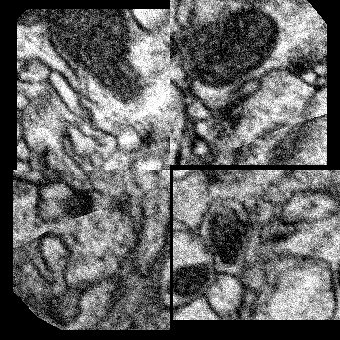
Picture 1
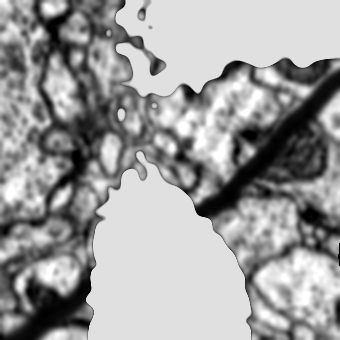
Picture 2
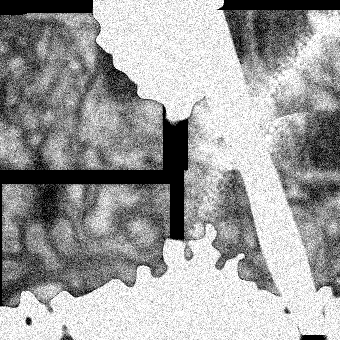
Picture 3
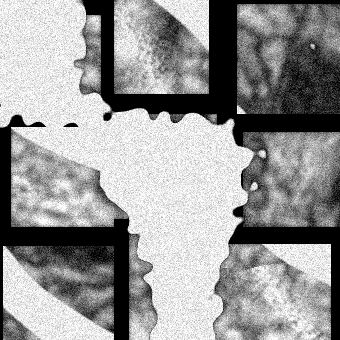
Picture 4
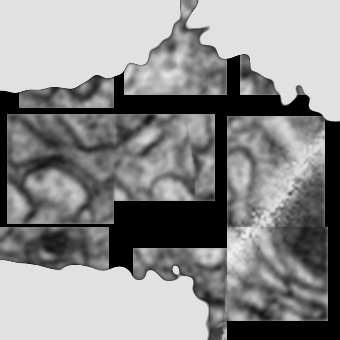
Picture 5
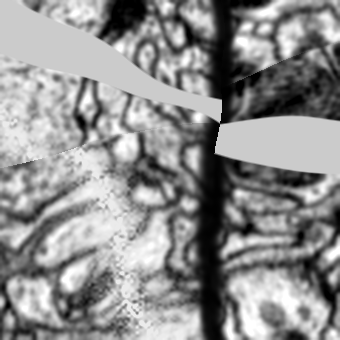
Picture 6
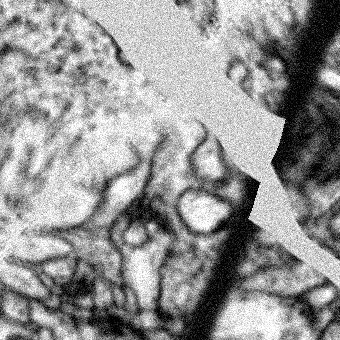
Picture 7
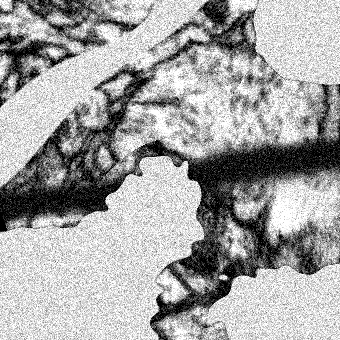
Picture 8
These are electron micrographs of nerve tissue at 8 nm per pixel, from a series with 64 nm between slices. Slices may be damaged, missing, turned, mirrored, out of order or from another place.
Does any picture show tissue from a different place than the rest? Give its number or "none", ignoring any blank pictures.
8

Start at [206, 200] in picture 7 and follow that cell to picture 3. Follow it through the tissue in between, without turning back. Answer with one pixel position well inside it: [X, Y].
[143, 229]

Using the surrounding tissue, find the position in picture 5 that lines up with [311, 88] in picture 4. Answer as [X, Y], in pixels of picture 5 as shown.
[305, 226]

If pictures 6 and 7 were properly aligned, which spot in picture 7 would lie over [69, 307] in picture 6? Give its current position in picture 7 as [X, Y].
[60, 292]

